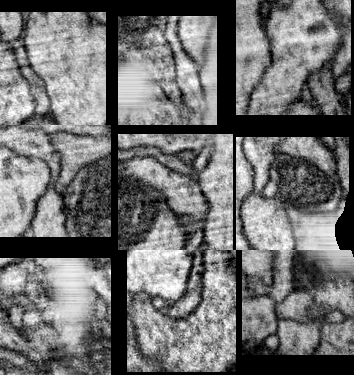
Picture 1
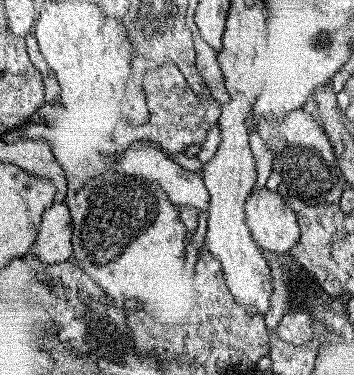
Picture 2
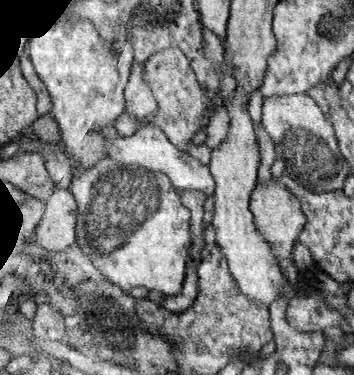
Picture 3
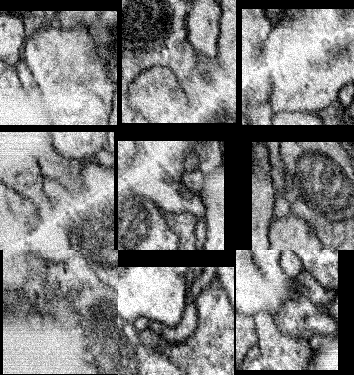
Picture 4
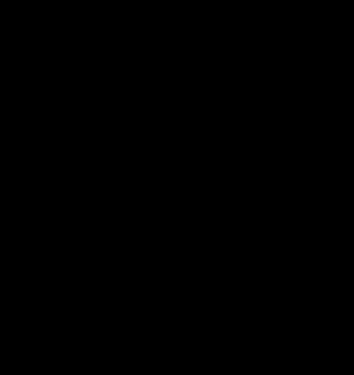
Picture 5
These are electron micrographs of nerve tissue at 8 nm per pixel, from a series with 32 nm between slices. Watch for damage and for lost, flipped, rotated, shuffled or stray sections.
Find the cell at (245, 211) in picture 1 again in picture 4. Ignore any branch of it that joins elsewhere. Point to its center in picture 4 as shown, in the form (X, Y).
(295, 247)

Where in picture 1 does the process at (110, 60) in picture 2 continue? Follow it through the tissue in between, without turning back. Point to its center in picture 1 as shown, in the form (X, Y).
(81, 62)

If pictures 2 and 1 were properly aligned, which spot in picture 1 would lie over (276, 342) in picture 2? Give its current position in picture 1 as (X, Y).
(282, 322)

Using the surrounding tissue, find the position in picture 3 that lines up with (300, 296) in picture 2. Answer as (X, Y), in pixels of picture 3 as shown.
(306, 281)

